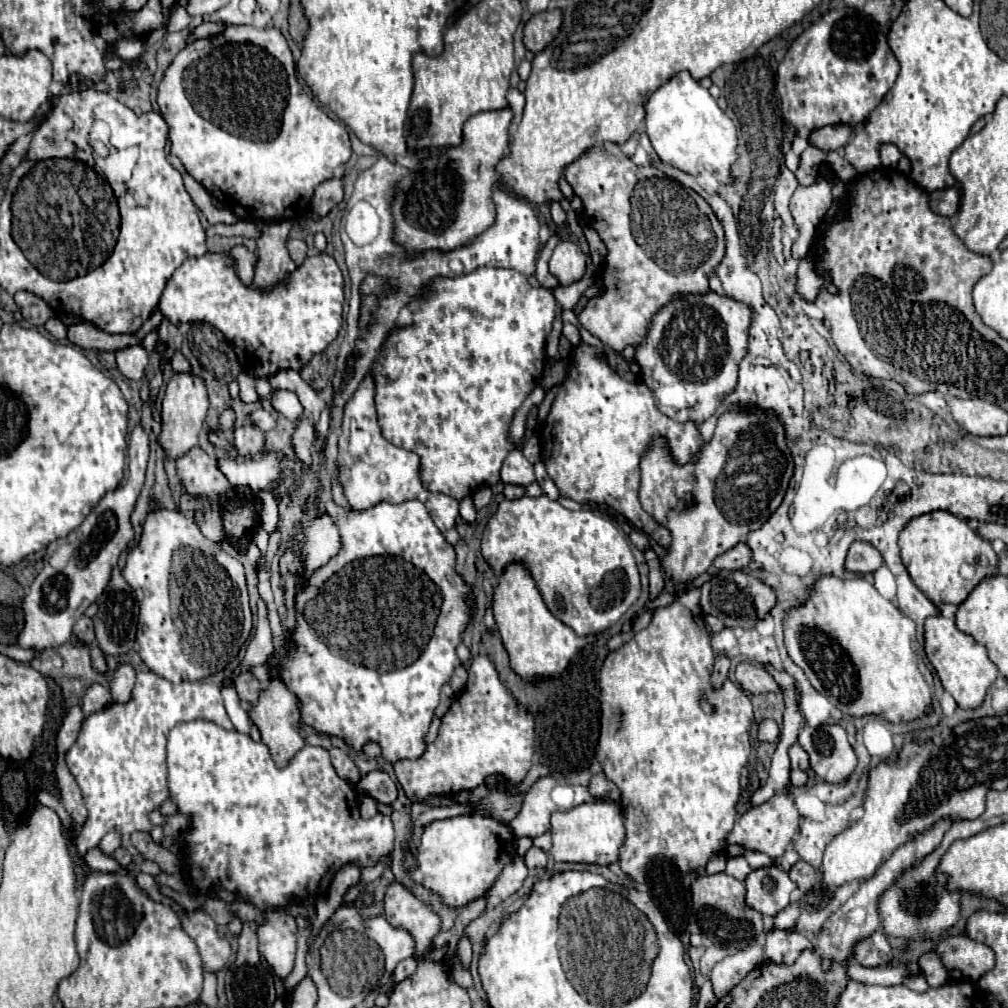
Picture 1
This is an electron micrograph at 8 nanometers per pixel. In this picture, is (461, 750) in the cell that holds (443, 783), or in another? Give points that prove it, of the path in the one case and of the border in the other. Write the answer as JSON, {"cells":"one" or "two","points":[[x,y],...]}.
{"cells":"one","points":[[457,768]]}

